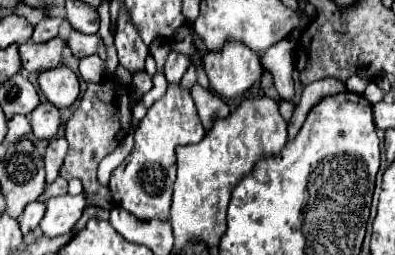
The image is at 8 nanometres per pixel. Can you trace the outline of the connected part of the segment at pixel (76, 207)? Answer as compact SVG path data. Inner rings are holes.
M66 194L66 196L50 198L46 202L46 214L40 222L44 236L56 238L56 236L68 234L74 228L74 224L78 222L78 218L82 216L84 208L86 208L84 194L78 194L78 196Z

